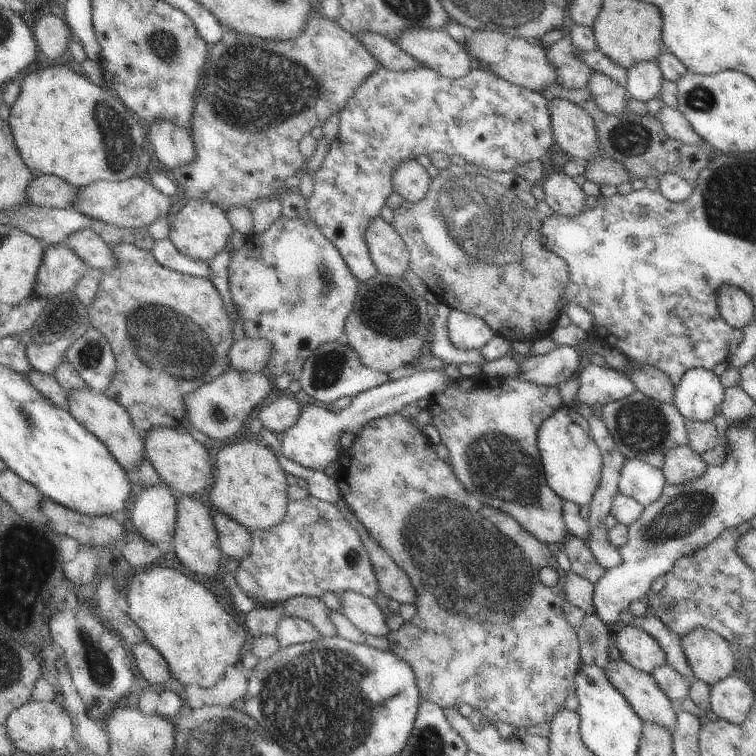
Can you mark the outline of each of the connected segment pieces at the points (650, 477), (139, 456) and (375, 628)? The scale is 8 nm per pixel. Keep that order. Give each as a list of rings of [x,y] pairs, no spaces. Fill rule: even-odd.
[[[632,458],[622,468],[619,492],[634,498],[645,508],[660,498],[666,486],[661,468],[641,459]]]
[[[90,388],[71,391],[69,394],[68,413],[91,434],[94,434],[112,454],[124,471],[129,472],[140,467],[145,457],[144,432],[134,427],[130,414],[116,402],[109,400],[103,393]]]
[[[347,591],[340,598],[338,605],[343,609],[343,614],[348,621],[362,633],[384,637],[390,634],[390,630],[386,626],[385,613],[374,600]]]

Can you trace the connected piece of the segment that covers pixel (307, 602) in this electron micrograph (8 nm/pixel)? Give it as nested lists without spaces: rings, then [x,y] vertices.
[[[298,596],[290,598],[281,606],[283,617],[297,617],[312,624],[321,637],[337,636],[336,626],[328,617],[327,606],[315,597]]]

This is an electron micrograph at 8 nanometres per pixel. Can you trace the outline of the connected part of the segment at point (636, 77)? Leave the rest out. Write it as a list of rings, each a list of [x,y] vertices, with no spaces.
[[[657,62],[635,64],[627,70],[627,94],[640,102],[648,102],[659,96],[663,81]]]

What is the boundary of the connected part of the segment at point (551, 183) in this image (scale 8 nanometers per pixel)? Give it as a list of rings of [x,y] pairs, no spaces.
[[[553,172],[547,175],[540,186],[545,195],[544,202],[554,213],[575,217],[586,209],[586,193],[565,173]]]

